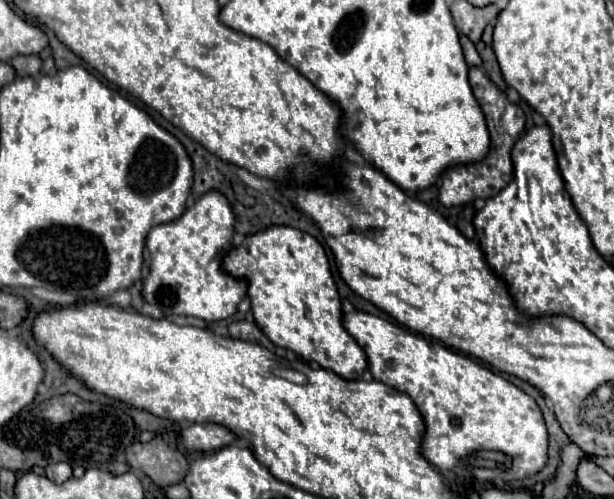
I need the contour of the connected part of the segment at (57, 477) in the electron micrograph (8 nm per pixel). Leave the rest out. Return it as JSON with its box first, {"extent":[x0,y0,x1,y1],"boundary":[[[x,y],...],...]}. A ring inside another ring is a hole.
{"extent":[46,463,72,483],"boundary":[[[52,463],[50,467],[46,467],[46,477],[54,483],[64,483],[72,477],[72,469],[68,463]]]}

